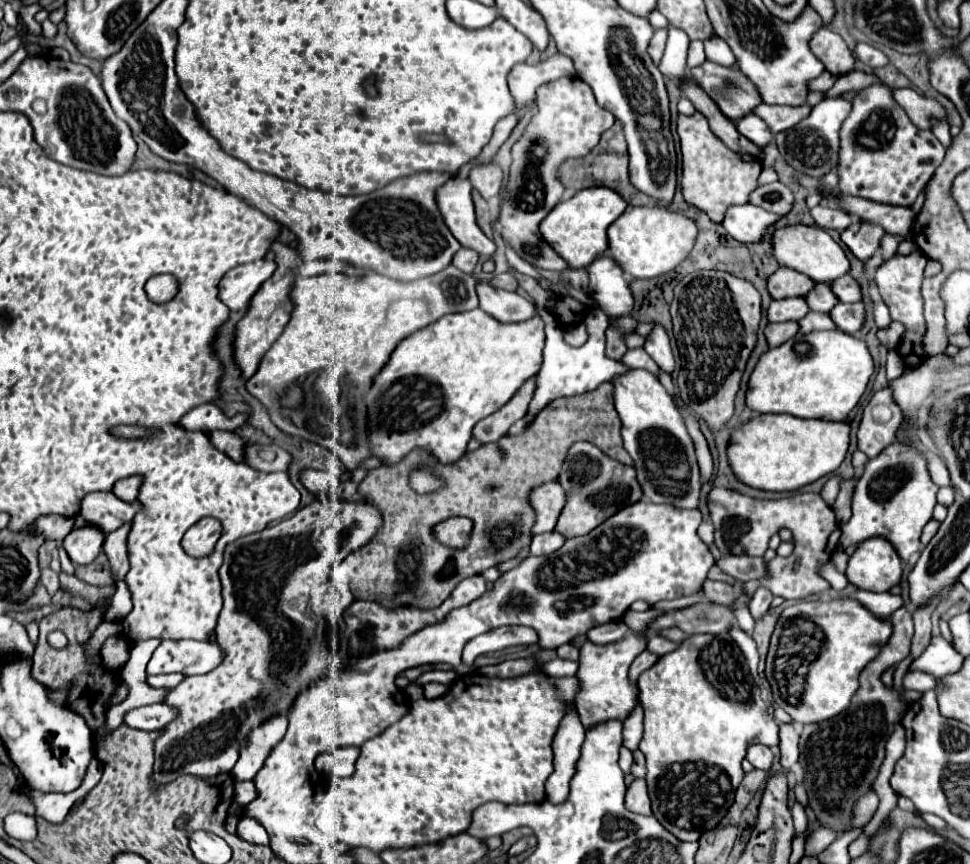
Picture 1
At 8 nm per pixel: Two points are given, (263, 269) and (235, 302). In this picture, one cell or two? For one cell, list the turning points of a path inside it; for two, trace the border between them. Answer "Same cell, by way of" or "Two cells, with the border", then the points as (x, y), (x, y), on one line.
Same cell, by way of (245, 293)

